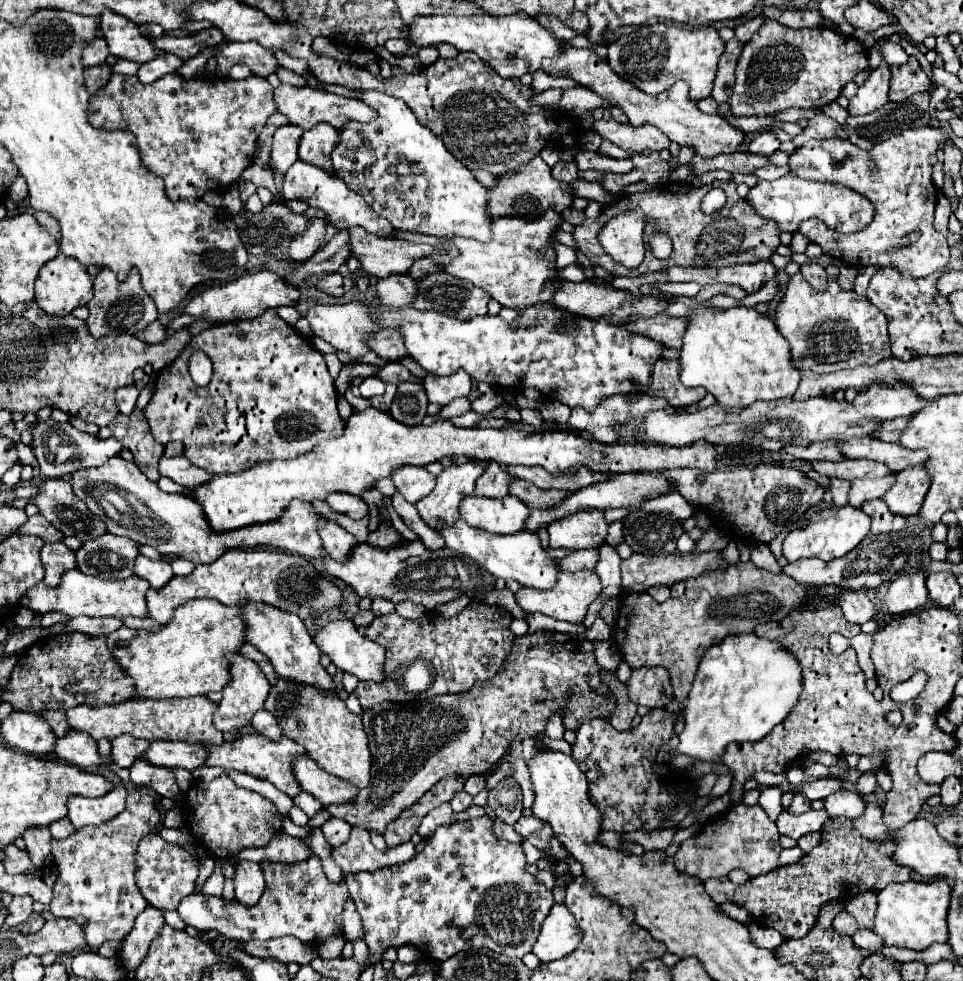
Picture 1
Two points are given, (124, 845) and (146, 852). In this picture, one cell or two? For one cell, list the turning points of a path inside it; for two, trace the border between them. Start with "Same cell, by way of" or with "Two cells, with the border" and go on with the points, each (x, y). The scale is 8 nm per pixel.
Two cells, with the border (148, 904), (144, 902), (144, 897), (136, 886), (135, 851), (139, 846), (139, 841), (145, 835), (150, 835), (153, 832)

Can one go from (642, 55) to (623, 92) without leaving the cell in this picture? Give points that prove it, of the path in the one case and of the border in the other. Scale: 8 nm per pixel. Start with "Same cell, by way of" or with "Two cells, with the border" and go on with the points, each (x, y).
Two cells, with the border (608, 61), (611, 69), (619, 77), (635, 85), (637, 89), (654, 96), (663, 91), (668, 91), (677, 81), (685, 82), (688, 87)

